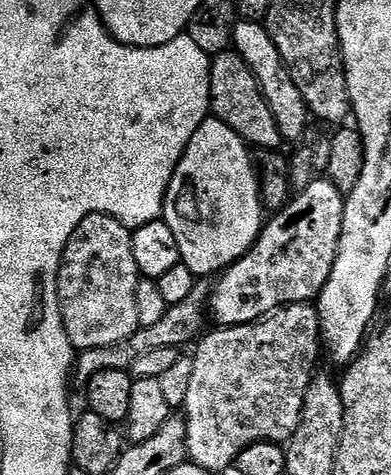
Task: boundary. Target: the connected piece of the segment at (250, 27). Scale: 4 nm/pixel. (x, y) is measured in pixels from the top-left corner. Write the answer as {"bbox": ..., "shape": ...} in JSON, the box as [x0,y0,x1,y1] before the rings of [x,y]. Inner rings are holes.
{"bbox":[232,21,311,144],"shape":[[[238,21],[233,33],[232,49],[237,51],[243,60],[247,60],[247,68],[255,72],[255,80],[259,80],[259,88],[271,108],[271,116],[275,116],[275,124],[279,124],[279,132],[286,143],[297,144],[302,141],[305,129],[311,123],[311,115],[303,100],[303,92],[295,88],[295,80],[285,71],[283,60],[279,56],[279,48],[275,48],[275,40],[267,32],[265,25],[259,22]]]}

